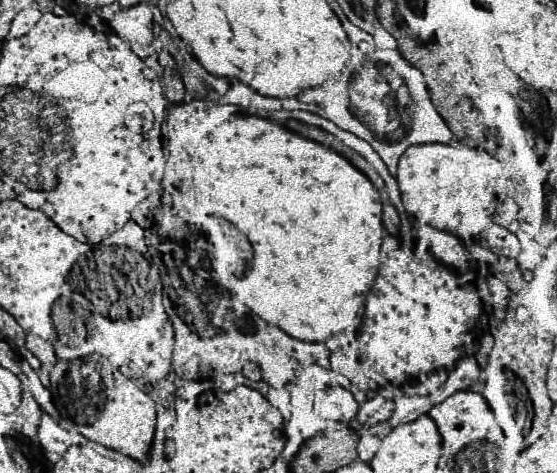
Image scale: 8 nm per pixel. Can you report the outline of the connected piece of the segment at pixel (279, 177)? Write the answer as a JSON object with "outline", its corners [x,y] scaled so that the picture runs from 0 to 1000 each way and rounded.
{"outline":[[[434,243],[402,268],[409,254],[381,277],[377,298],[348,332],[352,421],[363,446],[384,455],[373,455],[361,476],[375,510],[391,518],[402,497],[434,493],[452,518],[452,548],[442,573],[388,577],[386,588],[418,624],[420,670],[427,672],[431,645],[528,717],[578,725],[646,670],[671,598],[689,497],[682,412],[646,362],[560,294],[521,281],[463,243]]]}

